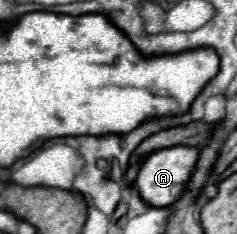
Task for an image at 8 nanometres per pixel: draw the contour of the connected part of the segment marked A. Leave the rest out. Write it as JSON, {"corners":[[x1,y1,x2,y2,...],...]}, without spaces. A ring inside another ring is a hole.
{"corners":[[173,146,173,148,163,148,163,150,149,154,145,158,145,162,141,164,137,180,135,180,135,186,139,190,141,200,155,206,155,208,171,206,185,190,185,184,195,168,195,162,197,162,197,154,199,154,199,150,189,148,189,146]]}

